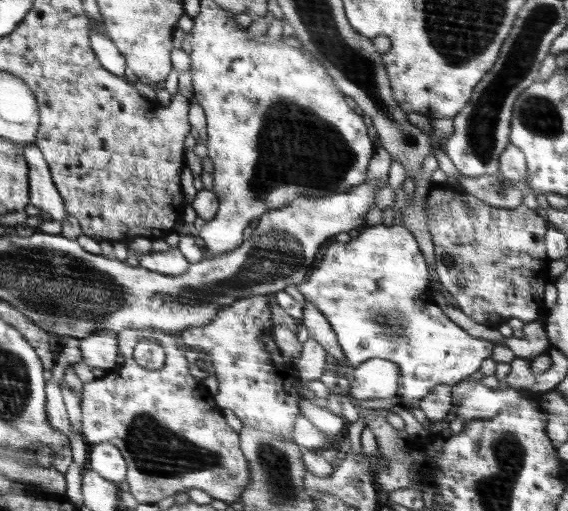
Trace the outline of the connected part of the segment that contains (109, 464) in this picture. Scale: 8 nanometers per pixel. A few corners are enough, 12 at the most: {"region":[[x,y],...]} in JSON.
{"region":[[113,443],[91,445],[86,468],[117,487],[126,461]]}

